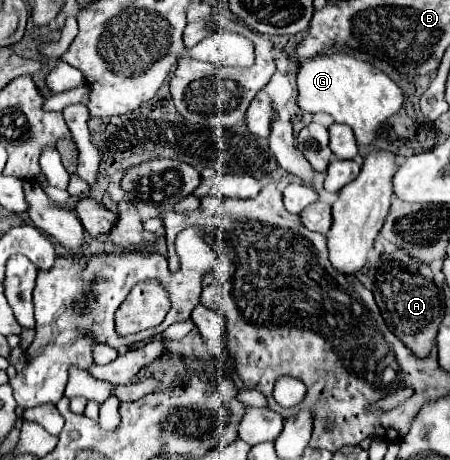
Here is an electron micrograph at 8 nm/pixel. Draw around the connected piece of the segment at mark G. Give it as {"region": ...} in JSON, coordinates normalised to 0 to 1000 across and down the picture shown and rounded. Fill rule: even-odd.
{"region":[[[762,111],[709,115],[669,137],[660,193],[664,237],[682,246],[727,246],[744,259],[744,267],[776,272],[798,315],[820,315],[833,298],[842,298],[856,263],[878,250],[896,224],[896,198],[851,154]]]}

